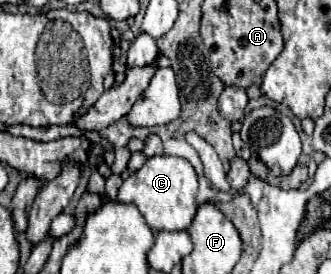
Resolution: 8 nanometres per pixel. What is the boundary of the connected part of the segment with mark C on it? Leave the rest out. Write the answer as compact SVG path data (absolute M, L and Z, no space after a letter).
M152 156L138 172L132 172L122 182L114 202L134 204L152 230L176 232L186 230L190 226L198 208L196 192L198 192L198 176L190 162L172 156Z

